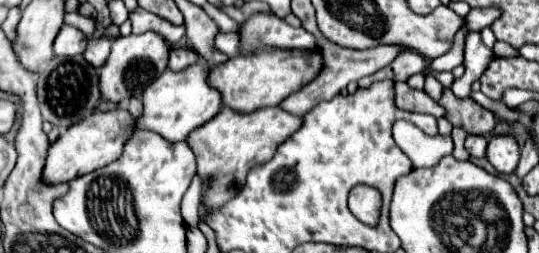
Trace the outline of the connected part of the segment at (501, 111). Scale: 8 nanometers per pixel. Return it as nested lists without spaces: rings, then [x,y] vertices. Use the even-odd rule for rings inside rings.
[[[471,90],[470,96],[478,102],[482,107],[494,113],[496,118],[507,120],[510,122],[517,121],[521,117],[521,113],[508,108],[504,103],[494,101],[484,95],[481,91]]]

